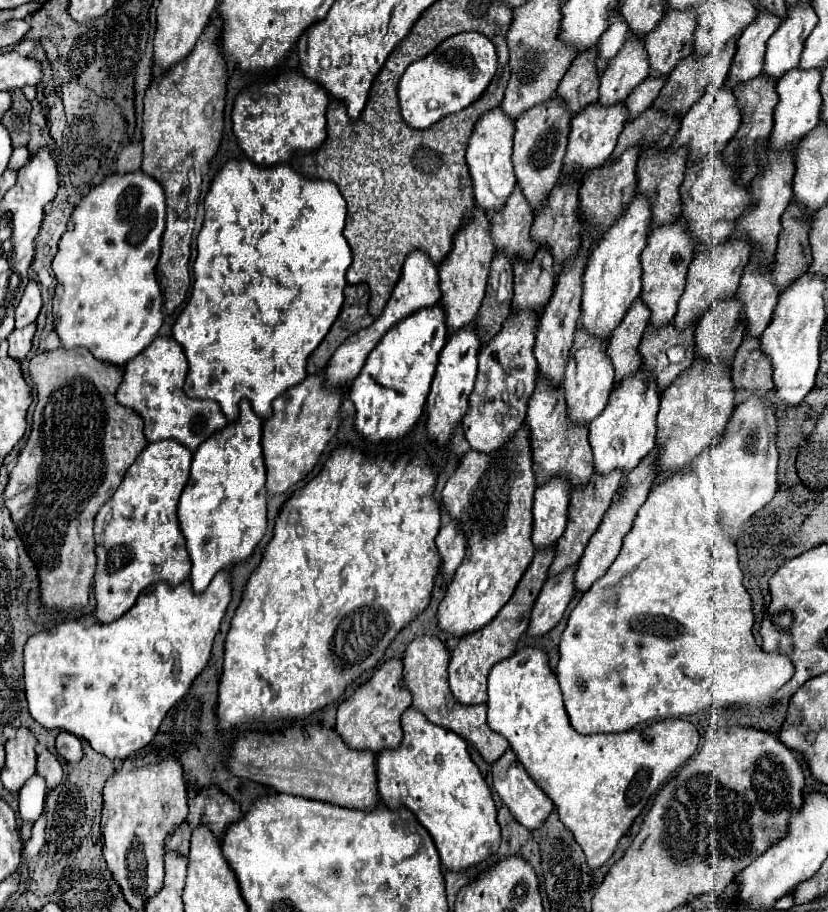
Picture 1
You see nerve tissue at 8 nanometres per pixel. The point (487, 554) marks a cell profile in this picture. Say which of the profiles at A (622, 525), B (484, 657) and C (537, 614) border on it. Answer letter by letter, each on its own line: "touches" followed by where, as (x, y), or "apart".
A: apart
B: touches (506, 603)
C: apart

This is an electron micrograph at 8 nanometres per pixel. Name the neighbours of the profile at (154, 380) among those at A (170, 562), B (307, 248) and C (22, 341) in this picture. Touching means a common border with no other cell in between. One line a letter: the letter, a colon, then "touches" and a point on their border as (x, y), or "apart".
A: touches (175, 441)
B: touches (185, 378)
C: apart

